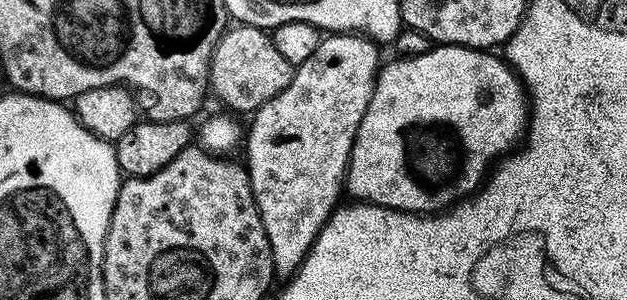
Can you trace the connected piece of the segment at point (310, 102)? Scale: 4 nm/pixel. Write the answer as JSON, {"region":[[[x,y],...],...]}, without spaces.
{"region":[[[326,34],[319,49],[315,49],[315,53],[311,53],[311,57],[294,70],[291,85],[264,103],[258,111],[252,112],[250,119],[253,120],[249,123],[249,131],[247,127],[243,148],[249,154],[249,184],[271,245],[273,270],[278,276],[292,276],[301,266],[306,255],[312,251],[318,233],[325,228],[325,222],[338,206],[337,194],[347,183],[349,154],[363,121],[363,113],[367,113],[373,86],[377,84],[377,51],[378,44],[364,35]]]}

